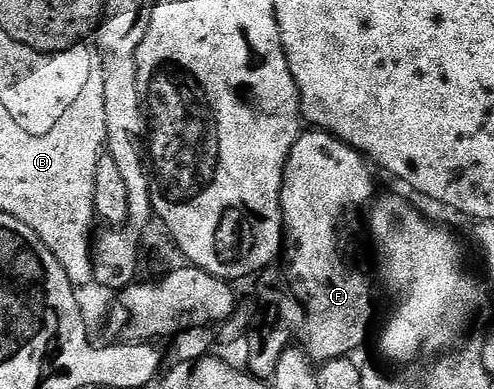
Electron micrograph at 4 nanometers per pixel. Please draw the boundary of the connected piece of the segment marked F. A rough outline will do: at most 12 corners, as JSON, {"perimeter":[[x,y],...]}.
{"perimeter":[[302,133],[281,183],[285,279],[317,365],[360,348],[369,283],[337,232],[370,160]]}

